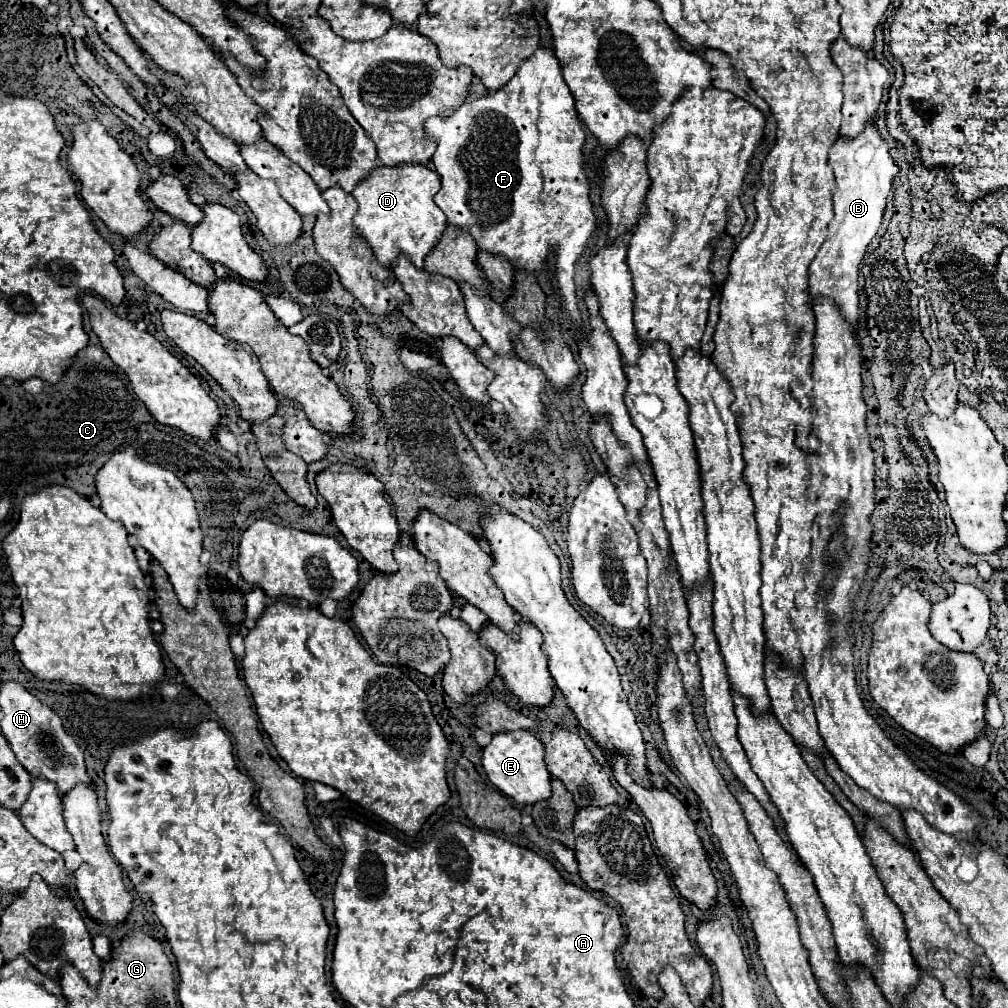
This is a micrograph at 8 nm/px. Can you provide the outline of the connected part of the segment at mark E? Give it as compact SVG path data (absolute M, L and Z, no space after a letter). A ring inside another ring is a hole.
M528 730L498 732L490 744L482 748L482 766L488 780L506 796L512 796L520 804L536 804L550 796L550 774L544 764L544 746Z

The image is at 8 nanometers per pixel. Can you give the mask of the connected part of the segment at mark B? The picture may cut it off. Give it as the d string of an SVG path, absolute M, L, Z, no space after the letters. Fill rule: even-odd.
M868 124L866 132L856 136L856 140L844 140L842 136L838 136L836 144L832 146L828 164L832 166L838 184L834 192L834 220L828 224L828 236L808 268L808 294L810 300L834 300L844 320L848 320L848 324L852 326L856 344L860 346L860 338L856 332L860 270L858 266L880 230L886 198L890 194L892 180L898 174L898 166L888 154L888 144L882 140L874 124Z

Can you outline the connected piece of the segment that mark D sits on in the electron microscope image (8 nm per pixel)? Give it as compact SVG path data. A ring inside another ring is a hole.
M402 164L394 168L380 166L356 186L352 192L358 202L354 226L384 268L392 268L400 254L404 254L416 268L424 268L424 258L438 244L448 226L444 212L440 212L434 202L438 190L440 178L436 172L418 164Z

